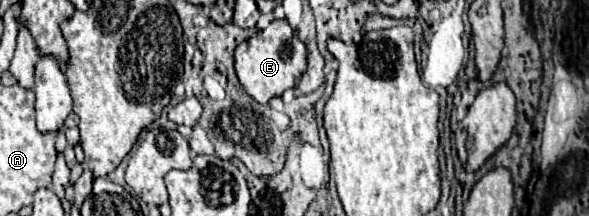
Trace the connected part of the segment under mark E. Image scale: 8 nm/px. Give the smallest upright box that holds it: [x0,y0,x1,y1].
[235,19,307,103]

